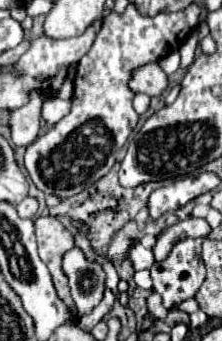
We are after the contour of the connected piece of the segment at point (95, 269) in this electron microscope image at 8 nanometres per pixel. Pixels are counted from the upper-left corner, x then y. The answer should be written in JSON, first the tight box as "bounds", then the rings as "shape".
{"bounds":[62,249,104,315],"shape":[[[70,249],[62,261],[68,275],[70,293],[76,303],[78,315],[88,315],[104,295],[104,269],[100,263],[88,263],[80,249]]]}

